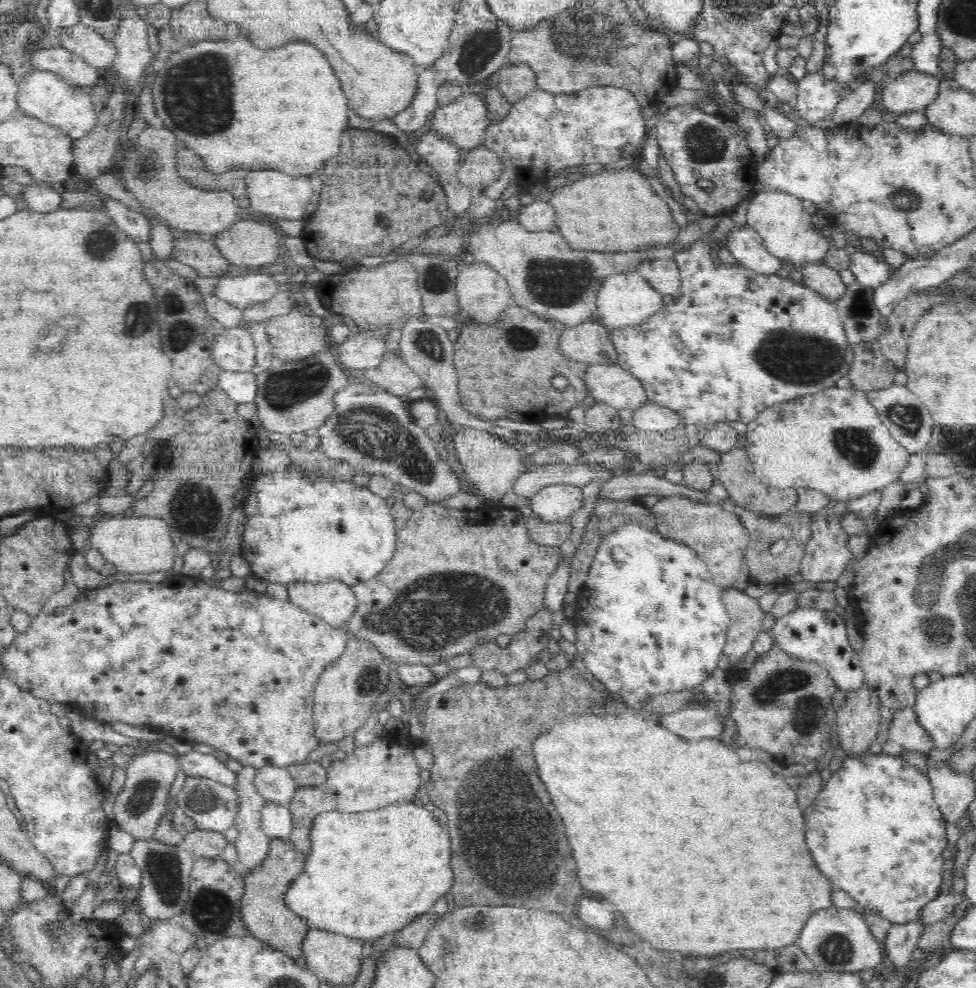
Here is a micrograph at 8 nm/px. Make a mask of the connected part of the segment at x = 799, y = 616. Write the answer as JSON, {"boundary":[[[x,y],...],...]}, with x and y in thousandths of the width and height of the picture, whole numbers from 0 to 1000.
{"boundary":[[[817,614],[800,627],[795,627],[788,641],[793,652],[803,660],[825,669],[836,670],[848,679],[859,698],[876,699],[885,692],[880,661],[871,655],[865,626],[856,618]]]}

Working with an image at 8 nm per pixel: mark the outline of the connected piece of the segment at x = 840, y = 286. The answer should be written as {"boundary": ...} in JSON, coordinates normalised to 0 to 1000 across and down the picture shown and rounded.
{"boundary":[[[843,265],[825,267],[821,275],[822,286],[851,306],[859,304],[867,296],[868,289],[861,282],[860,275]]]}

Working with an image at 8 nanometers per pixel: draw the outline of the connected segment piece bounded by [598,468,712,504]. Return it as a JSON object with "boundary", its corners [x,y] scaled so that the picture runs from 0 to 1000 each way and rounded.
{"boundary":[[[643,474],[634,476],[630,482],[617,490],[613,507],[632,508],[640,505],[654,505],[660,501],[674,501],[679,504],[701,502],[710,508],[730,509],[725,498],[716,498],[693,491],[670,480],[649,480]]]}

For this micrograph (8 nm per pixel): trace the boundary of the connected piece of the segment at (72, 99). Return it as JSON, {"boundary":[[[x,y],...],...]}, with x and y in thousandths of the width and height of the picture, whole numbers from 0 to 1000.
{"boundary":[[[37,70],[24,77],[18,87],[17,104],[24,115],[37,118],[75,141],[84,140],[94,134],[101,120],[98,104],[91,91],[73,86],[60,75],[48,71]]]}

